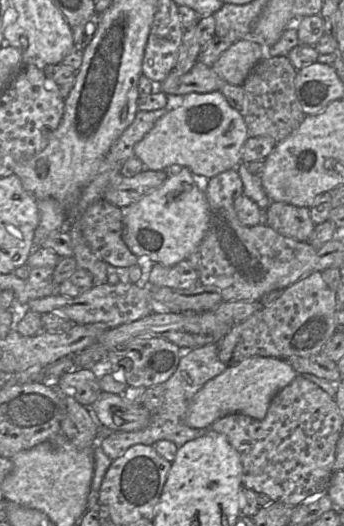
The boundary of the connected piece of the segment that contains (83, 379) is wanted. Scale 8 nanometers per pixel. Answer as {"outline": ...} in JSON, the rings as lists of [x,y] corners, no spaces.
{"outline":[[[89,369],[64,373],[59,378],[57,386],[83,406],[91,406],[102,392],[98,378]]]}

